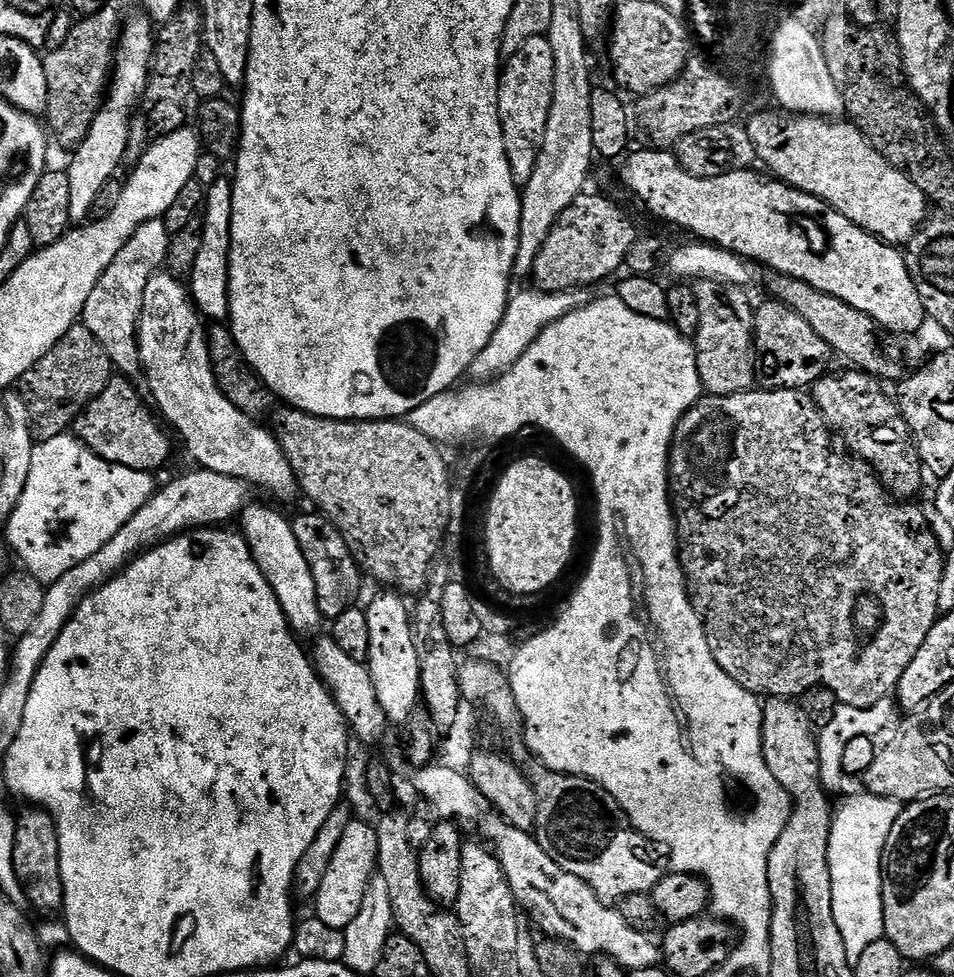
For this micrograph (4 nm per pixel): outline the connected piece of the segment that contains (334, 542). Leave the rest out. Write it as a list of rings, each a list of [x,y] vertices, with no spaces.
[[[311,511],[305,516],[295,517],[292,529],[294,538],[298,538],[298,546],[302,546],[302,554],[306,554],[306,562],[310,562],[310,574],[314,574],[314,586],[318,590],[318,610],[325,621],[331,622],[338,618],[338,614],[346,614],[346,610],[357,607],[362,569],[350,554],[336,527],[319,511]]]

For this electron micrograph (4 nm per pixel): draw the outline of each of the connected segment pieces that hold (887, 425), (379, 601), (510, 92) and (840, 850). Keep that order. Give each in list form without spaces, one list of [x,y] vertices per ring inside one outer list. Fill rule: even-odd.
[[[848,370],[841,376],[825,374],[822,379],[811,385],[810,395],[816,401],[816,409],[824,418],[824,423],[837,437],[841,436],[848,444],[857,444],[856,452],[861,456],[859,459],[865,465],[870,466],[881,484],[893,494],[899,492],[916,492],[924,484],[925,473],[922,471],[920,455],[916,449],[916,442],[912,438],[912,432],[904,420],[904,415],[893,397],[883,392],[881,385],[866,372]]]
[[[384,590],[366,608],[370,622],[370,654],[366,663],[370,678],[374,681],[374,691],[378,693],[378,706],[382,706],[388,724],[392,726],[407,725],[413,719],[412,711],[418,708],[422,700],[418,650],[414,650],[412,617],[409,605],[404,605],[404,600],[405,597],[395,591]]]
[[[547,36],[529,38],[516,54],[503,61],[498,86],[502,138],[517,185],[530,182],[530,174],[534,174],[534,166],[538,166],[538,154],[542,150],[542,138],[546,138],[546,118],[550,118],[553,94],[554,50],[550,50]]]
[[[859,794],[835,809],[828,839],[828,865],[832,879],[834,922],[842,934],[848,951],[860,956],[870,942],[885,939],[882,910],[882,854],[890,830],[900,817],[901,803],[894,798]]]

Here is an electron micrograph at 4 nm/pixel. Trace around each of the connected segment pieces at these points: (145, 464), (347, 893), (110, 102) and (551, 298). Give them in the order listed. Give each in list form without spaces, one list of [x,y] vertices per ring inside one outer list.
[[[123,374],[113,375],[106,390],[102,390],[102,394],[90,401],[76,417],[71,431],[98,458],[118,466],[155,473],[156,468],[162,467],[171,458],[172,440],[168,437],[169,429],[151,407],[148,409],[144,405],[139,390],[132,384],[135,383]]]
[[[360,818],[353,819],[352,825],[342,834],[342,842],[338,842],[338,850],[334,850],[334,858],[330,858],[330,870],[326,870],[326,878],[322,878],[322,886],[314,897],[316,904],[315,919],[326,922],[326,926],[346,929],[354,918],[358,918],[358,910],[362,910],[362,900],[366,898],[366,890],[372,877],[378,872],[378,834],[375,827]]]
[[[147,15],[132,16],[123,21],[120,43],[116,45],[116,58],[110,87],[105,95],[86,138],[71,153],[72,161],[66,165],[70,178],[70,218],[73,222],[84,222],[92,216],[94,198],[102,194],[102,186],[117,175],[120,163],[128,156],[128,134],[134,123],[132,111],[141,103],[148,88],[152,62],[154,24]]]
[[[528,286],[525,292],[513,291],[509,295],[508,305],[498,330],[494,330],[486,350],[482,350],[478,358],[474,358],[470,369],[471,379],[476,382],[487,382],[498,378],[506,370],[510,370],[510,366],[514,366],[514,362],[534,343],[538,334],[546,330],[546,326],[558,322],[558,318],[566,318],[566,314],[586,306],[593,299],[593,293],[588,288],[574,288],[571,292],[542,292]]]

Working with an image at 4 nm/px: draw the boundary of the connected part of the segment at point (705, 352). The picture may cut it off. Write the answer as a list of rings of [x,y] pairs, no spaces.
[[[698,280],[694,284],[698,298],[698,330],[694,337],[696,365],[701,389],[710,396],[729,396],[747,392],[754,384],[754,304],[748,301],[743,287],[738,284],[719,284]]]

